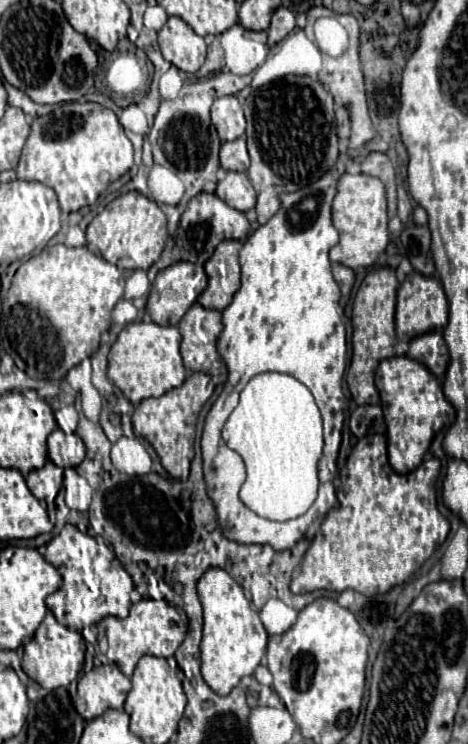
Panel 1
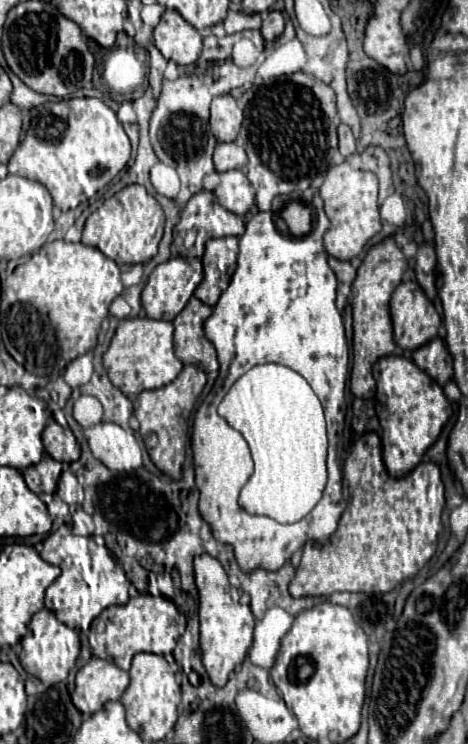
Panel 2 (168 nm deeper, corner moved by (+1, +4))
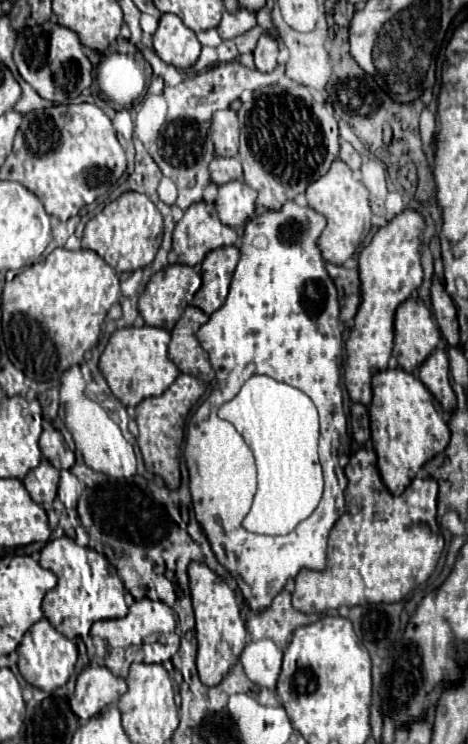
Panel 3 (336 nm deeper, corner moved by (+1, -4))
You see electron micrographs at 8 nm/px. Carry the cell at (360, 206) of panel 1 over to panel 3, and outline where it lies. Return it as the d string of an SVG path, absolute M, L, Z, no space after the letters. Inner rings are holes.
M336 159L332 163L330 171L306 189L306 197L308 197L308 205L314 211L318 211L320 215L324 215L328 221L326 229L322 231L322 235L318 239L318 247L322 251L324 261L328 261L332 265L342 265L356 253L356 249L360 247L360 243L366 239L366 235L372 229L370 193L368 193L366 185L362 181L354 179L354 175L346 163Z

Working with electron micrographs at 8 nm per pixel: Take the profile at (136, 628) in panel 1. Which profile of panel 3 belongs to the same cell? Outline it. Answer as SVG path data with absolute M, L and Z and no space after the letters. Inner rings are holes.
M140 599L130 605L130 611L122 619L108 619L108 621L98 621L92 627L92 635L100 635L106 643L108 649L108 661L106 667L118 675L126 677L128 667L134 661L140 663L164 663L166 659L172 659L172 655L180 647L182 635L178 633L178 621L174 611L162 603L162 601L150 601L150 599Z

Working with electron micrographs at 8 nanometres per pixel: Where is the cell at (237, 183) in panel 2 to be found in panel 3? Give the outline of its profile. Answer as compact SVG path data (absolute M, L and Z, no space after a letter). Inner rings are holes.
M230 181L220 185L216 211L224 225L240 229L254 215L254 189L246 187L244 181Z

